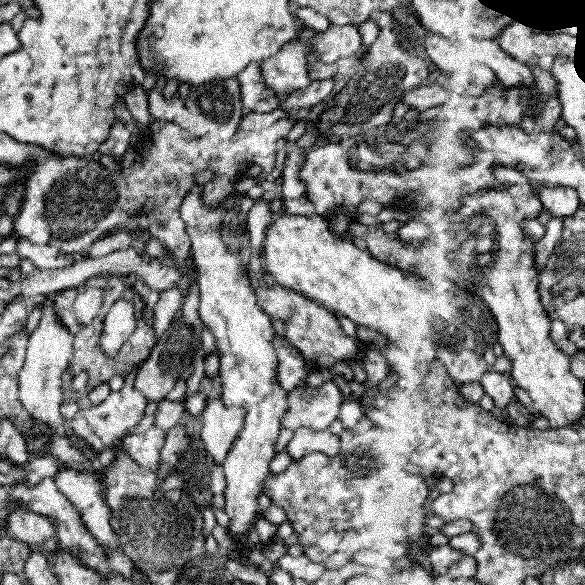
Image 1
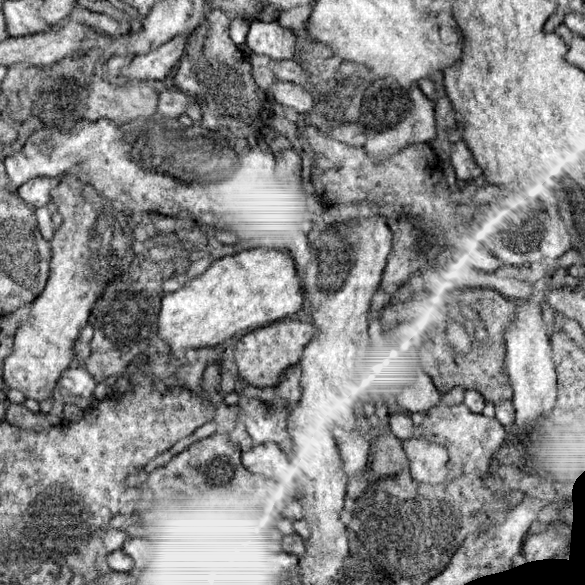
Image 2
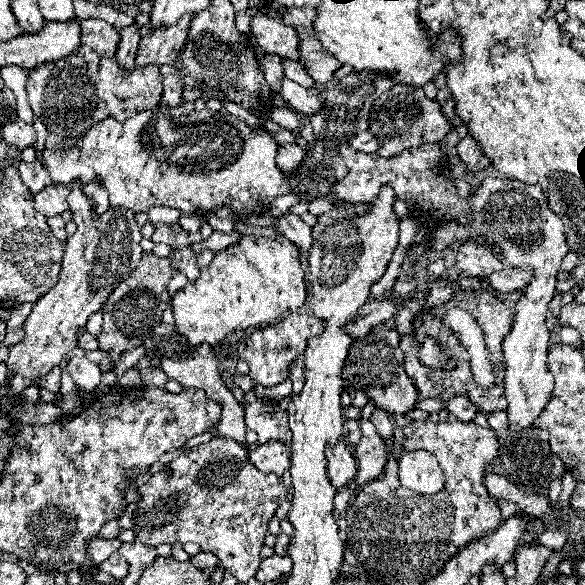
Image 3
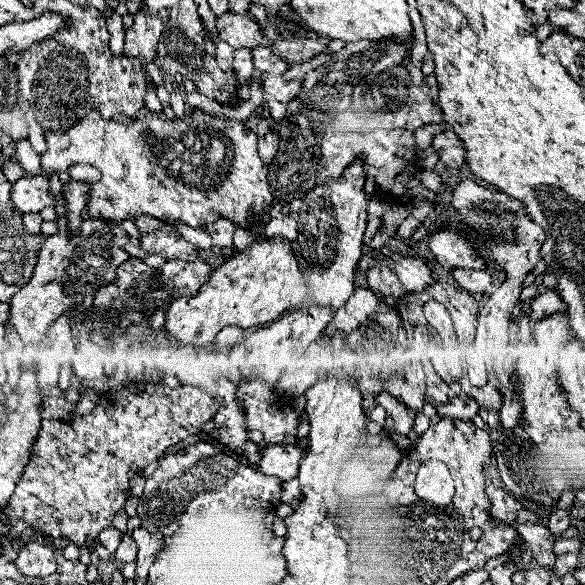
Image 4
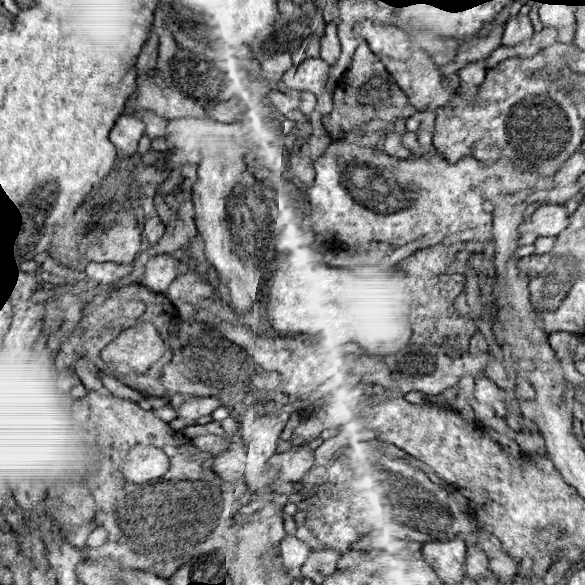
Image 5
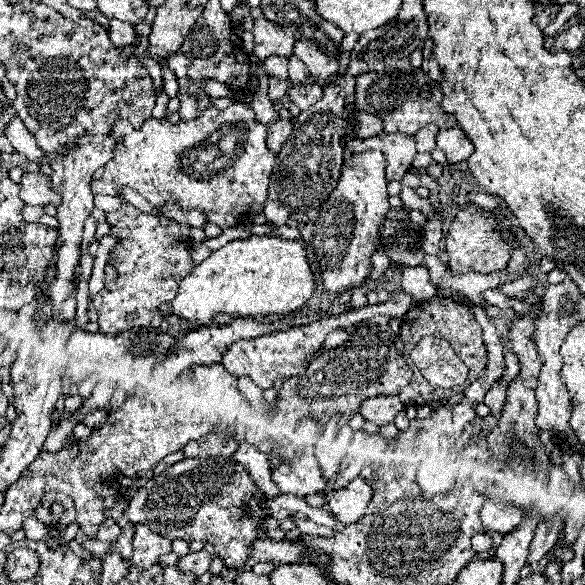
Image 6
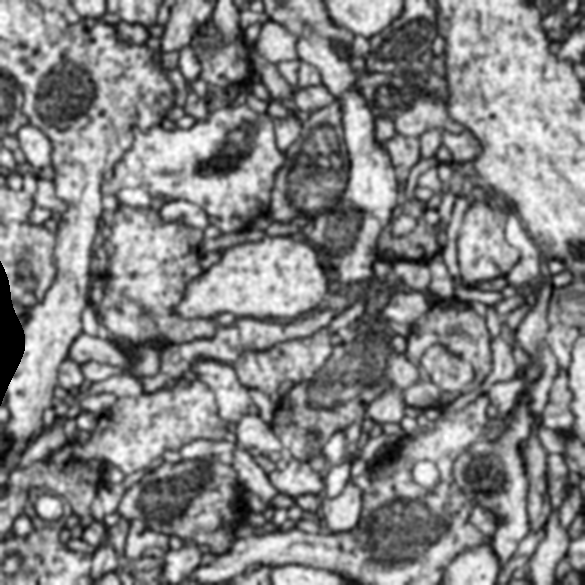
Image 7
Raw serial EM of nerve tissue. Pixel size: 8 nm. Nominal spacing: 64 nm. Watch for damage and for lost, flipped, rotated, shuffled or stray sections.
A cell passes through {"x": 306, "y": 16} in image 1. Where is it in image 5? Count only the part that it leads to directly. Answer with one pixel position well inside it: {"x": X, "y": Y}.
{"x": 284, "y": 6}

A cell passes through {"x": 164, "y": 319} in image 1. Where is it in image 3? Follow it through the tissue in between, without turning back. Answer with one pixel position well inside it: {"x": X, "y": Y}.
{"x": 404, "y": 320}

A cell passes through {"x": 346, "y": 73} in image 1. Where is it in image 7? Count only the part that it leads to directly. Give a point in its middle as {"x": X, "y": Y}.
{"x": 289, "y": 69}

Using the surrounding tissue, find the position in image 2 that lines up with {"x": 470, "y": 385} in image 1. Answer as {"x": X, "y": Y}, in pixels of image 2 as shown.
{"x": 103, "y": 380}

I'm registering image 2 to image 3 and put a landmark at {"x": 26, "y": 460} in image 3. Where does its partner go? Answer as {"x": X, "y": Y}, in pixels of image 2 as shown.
{"x": 29, "y": 460}

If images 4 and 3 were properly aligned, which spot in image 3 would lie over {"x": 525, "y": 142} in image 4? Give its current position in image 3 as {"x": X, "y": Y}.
{"x": 538, "y": 131}

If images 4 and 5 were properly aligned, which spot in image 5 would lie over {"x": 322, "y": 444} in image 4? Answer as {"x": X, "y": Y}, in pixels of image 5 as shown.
{"x": 266, "y": 450}

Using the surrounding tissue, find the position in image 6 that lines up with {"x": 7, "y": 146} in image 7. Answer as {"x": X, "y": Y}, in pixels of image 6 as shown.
{"x": 0, "y": 143}

